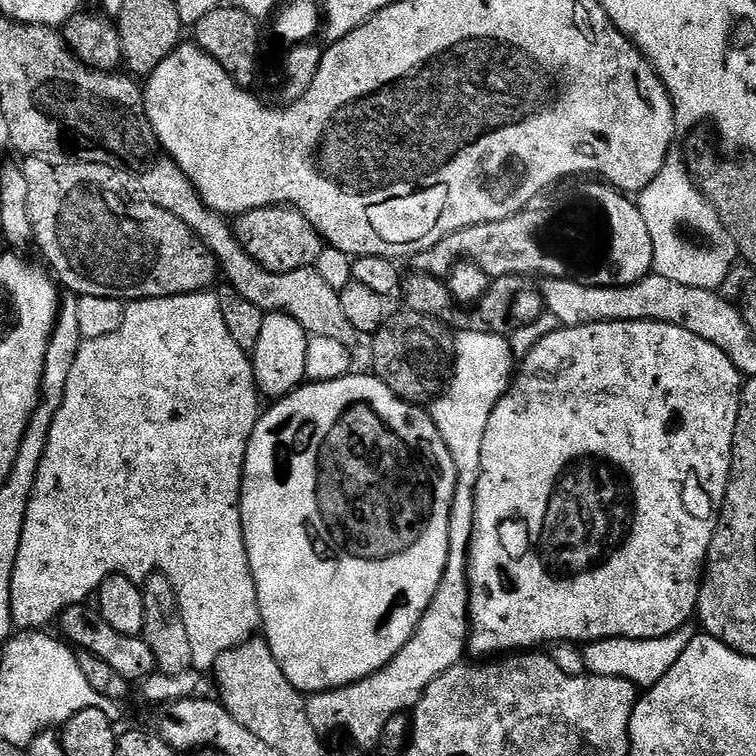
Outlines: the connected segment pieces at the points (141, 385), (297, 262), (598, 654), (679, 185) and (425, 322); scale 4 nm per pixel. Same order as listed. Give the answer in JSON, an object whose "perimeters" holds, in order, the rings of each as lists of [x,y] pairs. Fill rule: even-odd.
{"perimeters":[[[[205,290],[205,291],[202,291],[202,292],[191,292],[191,293],[190,293],[190,294],[182,294],[182,295],[181,295],[181,296],[167,296],[167,297],[166,297],[166,298],[154,298],[154,299],[153,299],[153,300],[134,300],[134,301],[131,301],[131,303],[129,303],[129,304],[128,304],[128,305],[127,305],[127,307],[125,307],[125,310],[124,310],[124,317],[123,317],[123,318],[122,318],[122,326],[118,326],[118,330],[114,330],[114,334],[105,334],[105,335],[104,335],[104,337],[103,337],[103,338],[94,338],[94,339],[93,339],[93,340],[86,340],[86,341],[83,341],[83,343],[81,343],[81,345],[80,345],[80,349],[79,349],[79,350],[78,350],[78,354],[77,354],[77,355],[76,355],[76,357],[75,357],[75,358],[74,358],[74,366],[73,366],[73,367],[72,367],[72,369],[71,369],[71,370],[70,370],[70,378],[69,378],[69,379],[68,379],[68,381],[67,381],[67,382],[66,382],[66,394],[65,394],[65,395],[64,395],[64,401],[63,401],[63,402],[62,402],[62,406],[61,406],[61,407],[60,407],[60,409],[59,409],[59,410],[57,410],[57,411],[56,411],[56,413],[55,413],[55,414],[54,414],[54,418],[53,418],[53,419],[52,419],[52,425],[51,425],[51,426],[50,426],[50,438],[49,438],[49,439],[48,439],[48,441],[47,441],[47,442],[46,442],[46,454],[42,454],[42,466],[38,466],[38,478],[37,478],[37,479],[36,479],[36,481],[35,481],[35,482],[34,482],[34,490],[33,490],[33,491],[32,491],[32,493],[31,493],[31,494],[30,494],[30,498],[29,498],[29,499],[28,499],[28,505],[27,505],[27,506],[26,506],[26,518],[25,518],[25,519],[24,519],[24,525],[23,525],[23,526],[22,526],[22,542],[21,542],[21,543],[20,543],[20,545],[19,545],[19,546],[18,546],[18,558],[17,558],[17,559],[16,559],[16,561],[15,561],[15,562],[14,562],[14,574],[13,574],[13,575],[12,575],[12,581],[11,581],[11,582],[10,582],[10,606],[11,606],[11,607],[12,607],[12,622],[13,622],[13,625],[15,625],[15,627],[16,627],[16,628],[17,628],[17,629],[20,629],[20,628],[22,628],[22,629],[24,629],[24,630],[36,630],[36,629],[38,629],[38,628],[39,628],[39,626],[40,626],[40,624],[48,624],[48,623],[50,623],[50,622],[51,622],[51,620],[52,620],[52,623],[53,623],[53,621],[55,621],[55,620],[56,620],[56,619],[57,619],[57,617],[59,617],[59,615],[60,615],[60,613],[61,613],[61,612],[64,612],[64,611],[65,611],[65,610],[67,610],[67,608],[68,608],[68,605],[69,605],[69,604],[82,604],[82,603],[85,603],[85,602],[88,602],[88,601],[91,601],[91,600],[92,600],[92,599],[93,599],[93,597],[95,597],[95,595],[96,595],[96,593],[97,593],[97,592],[99,592],[99,590],[100,590],[100,583],[101,583],[101,582],[103,582],[103,581],[104,581],[104,579],[106,579],[106,577],[108,577],[108,576],[115,576],[115,575],[117,575],[117,576],[125,576],[125,577],[126,577],[126,578],[130,578],[130,579],[131,579],[131,580],[135,580],[135,581],[137,581],[137,582],[142,582],[142,581],[143,581],[143,580],[144,580],[144,579],[145,579],[145,578],[147,578],[147,577],[148,577],[148,576],[151,576],[151,575],[152,575],[152,573],[154,573],[154,572],[161,572],[161,573],[162,573],[162,575],[163,575],[163,576],[165,576],[165,577],[166,577],[166,578],[170,578],[170,582],[171,582],[171,583],[172,583],[172,585],[173,585],[173,586],[174,586],[174,590],[175,590],[175,591],[176,591],[176,593],[177,593],[177,594],[178,594],[178,606],[179,606],[179,607],[180,607],[180,613],[181,613],[181,614],[182,614],[182,622],[186,622],[186,634],[190,634],[190,654],[191,654],[191,655],[192,655],[192,666],[193,666],[193,669],[196,669],[196,670],[199,670],[199,668],[204,668],[204,670],[211,670],[211,669],[212,669],[212,668],[213,668],[213,666],[215,666],[215,664],[216,664],[216,660],[217,660],[217,658],[219,658],[219,657],[220,657],[220,656],[221,656],[221,655],[222,655],[222,654],[226,654],[226,653],[227,653],[227,652],[228,652],[228,651],[229,651],[229,650],[230,650],[230,649],[232,649],[232,648],[237,648],[237,647],[238,647],[238,646],[239,646],[239,644],[245,644],[245,643],[246,643],[246,641],[248,641],[248,640],[250,640],[250,639],[253,639],[253,637],[255,637],[255,636],[256,636],[256,635],[257,635],[257,633],[259,633],[259,632],[260,632],[260,631],[261,631],[261,628],[262,628],[262,625],[261,625],[261,622],[260,622],[260,607],[259,607],[259,606],[258,606],[258,602],[257,602],[257,601],[256,601],[256,583],[255,583],[255,582],[254,582],[254,578],[253,578],[253,577],[252,577],[252,571],[251,571],[251,570],[250,570],[250,562],[249,562],[249,561],[248,561],[248,551],[247,551],[247,550],[246,550],[246,542],[245,542],[245,541],[244,541],[244,531],[243,531],[243,530],[242,530],[242,518],[241,518],[241,517],[240,517],[240,487],[241,487],[241,486],[242,486],[242,482],[243,482],[243,481],[244,481],[244,463],[245,463],[245,462],[246,462],[246,450],[247,450],[247,449],[248,449],[248,443],[249,443],[249,442],[250,442],[250,438],[251,438],[251,437],[252,437],[252,435],[253,435],[253,434],[254,434],[254,430],[255,430],[255,429],[256,429],[256,423],[258,423],[258,422],[259,422],[259,421],[260,421],[260,418],[261,418],[261,415],[262,415],[262,407],[261,407],[261,408],[260,408],[260,403],[262,403],[262,400],[261,400],[261,397],[260,397],[260,396],[259,396],[259,395],[258,395],[258,393],[257,393],[257,390],[256,390],[256,379],[255,379],[255,378],[254,378],[254,374],[253,374],[253,373],[252,373],[252,362],[251,362],[251,359],[250,359],[250,356],[249,356],[249,353],[246,353],[246,352],[244,352],[244,351],[243,351],[243,350],[242,350],[242,346],[238,346],[238,342],[234,342],[234,338],[230,338],[230,330],[226,330],[226,322],[225,322],[225,321],[224,321],[224,319],[223,319],[223,318],[222,318],[222,310],[221,310],[221,309],[220,309],[220,298],[219,298],[219,295],[217,295],[217,293],[216,293],[216,292],[215,292],[215,291],[212,291],[212,290]]],[[[275,204],[265,208],[255,208],[235,217],[234,231],[238,242],[268,272],[290,274],[294,270],[311,268],[318,262],[318,254],[326,247],[324,240],[310,226],[310,222],[296,208],[287,204]]],[[[685,626],[653,640],[593,640],[592,643],[583,645],[584,667],[593,676],[622,678],[637,686],[651,686],[660,681],[666,670],[674,666],[674,662],[678,662],[682,650],[686,650],[686,646],[690,646],[690,642],[697,635],[697,629]]],[[[669,154],[659,174],[638,193],[638,203],[642,219],[650,229],[650,239],[654,241],[654,272],[662,278],[670,278],[679,282],[681,286],[693,288],[694,290],[710,290],[720,292],[723,284],[728,280],[728,271],[732,268],[732,256],[734,260],[734,248],[729,243],[724,224],[718,218],[718,214],[712,209],[711,204],[704,198],[695,179],[690,175],[690,168],[683,164],[676,157],[676,154]],[[684,231],[697,232],[704,240],[712,243],[712,248],[695,248],[686,237],[680,236]]],[[[407,310],[389,315],[371,337],[371,371],[407,404],[427,405],[444,391],[454,368],[454,340],[448,332],[445,324],[432,316]]]]}

